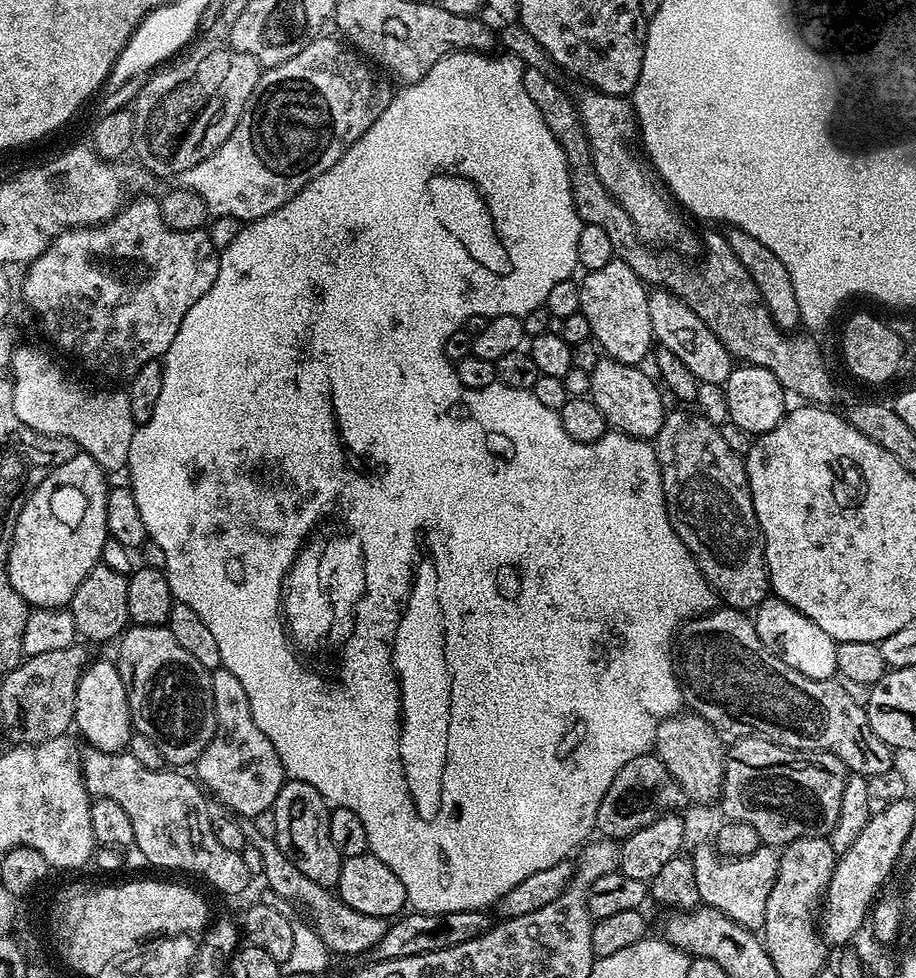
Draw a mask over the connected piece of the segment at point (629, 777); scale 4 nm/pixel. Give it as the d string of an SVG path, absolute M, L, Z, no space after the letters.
M655 754L635 756L614 774L614 782L610 782L596 809L595 831L601 837L623 842L630 834L634 834L634 830L650 826L650 822L654 822L659 816L675 813L679 809L676 807L685 803L685 800L684 791Z

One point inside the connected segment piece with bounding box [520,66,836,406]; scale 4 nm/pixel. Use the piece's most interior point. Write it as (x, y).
(720, 290)

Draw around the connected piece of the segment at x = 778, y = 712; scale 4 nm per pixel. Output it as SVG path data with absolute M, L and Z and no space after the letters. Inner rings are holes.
M748 614L741 616L744 617L740 620L740 640L736 636L727 636L720 628L711 628L704 618L689 619L675 633L670 659L672 673L676 675L676 684L680 688L681 701L697 716L713 724L717 732L725 737L765 736L781 749L799 750L804 754L829 752L843 762L849 773L857 776L871 778L893 771L893 749L882 742L882 738L878 738L874 730L870 730L867 707L857 697L849 694L843 683L835 679L806 678L806 674L798 674L798 670L786 666L782 658L762 646L753 617Z

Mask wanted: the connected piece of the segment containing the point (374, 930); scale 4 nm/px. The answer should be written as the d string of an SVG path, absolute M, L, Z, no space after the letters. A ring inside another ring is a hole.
M242 823L242 834L246 834L248 847L262 854L262 879L268 883L268 888L276 896L284 900L297 900L309 912L311 923L314 925L318 938L328 947L329 953L340 956L356 956L359 952L371 953L372 948L382 938L387 930L389 921L382 916L362 914L362 910L354 910L344 903L333 889L318 886L318 882L310 882L294 862L277 846L275 839L268 836L259 828L259 823Z

